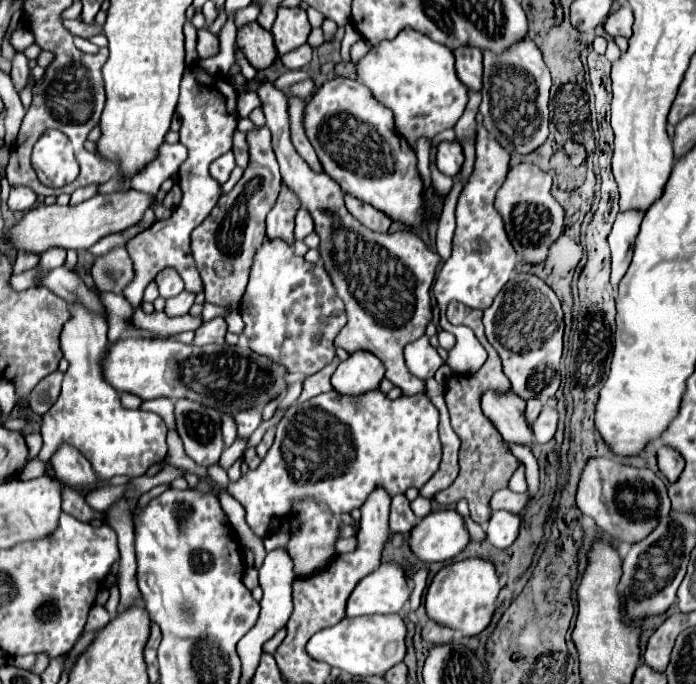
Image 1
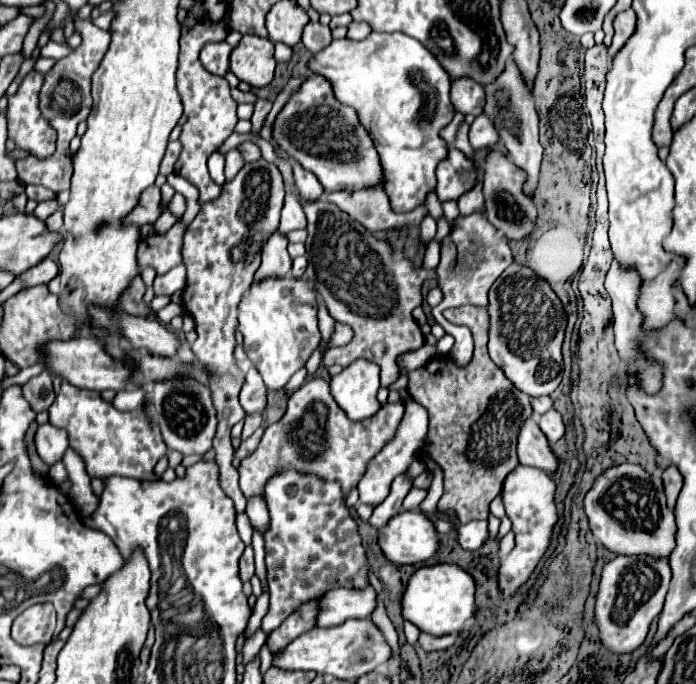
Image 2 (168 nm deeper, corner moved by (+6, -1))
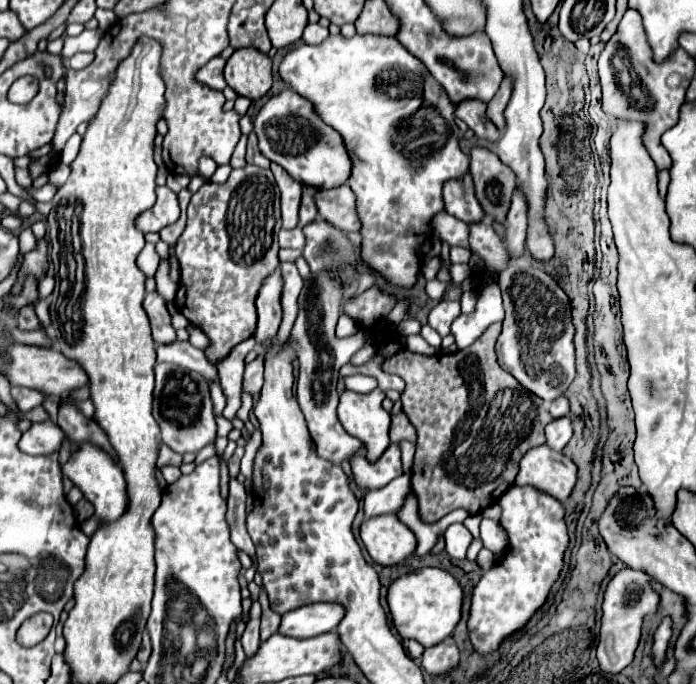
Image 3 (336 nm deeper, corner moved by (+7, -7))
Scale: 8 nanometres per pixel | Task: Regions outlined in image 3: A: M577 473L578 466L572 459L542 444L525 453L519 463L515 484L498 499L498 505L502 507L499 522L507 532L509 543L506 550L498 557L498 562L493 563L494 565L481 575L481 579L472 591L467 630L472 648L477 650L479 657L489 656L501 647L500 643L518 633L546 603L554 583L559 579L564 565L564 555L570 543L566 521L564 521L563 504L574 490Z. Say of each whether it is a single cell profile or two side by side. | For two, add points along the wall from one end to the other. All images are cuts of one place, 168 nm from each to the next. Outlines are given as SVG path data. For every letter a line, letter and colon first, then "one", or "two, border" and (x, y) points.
A: two, border (514, 484), (534, 486), (563, 503)

